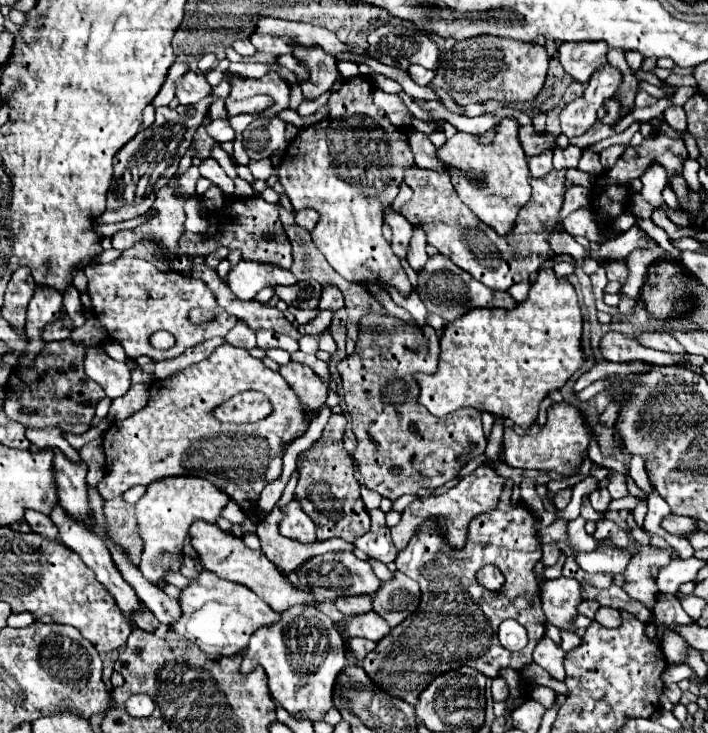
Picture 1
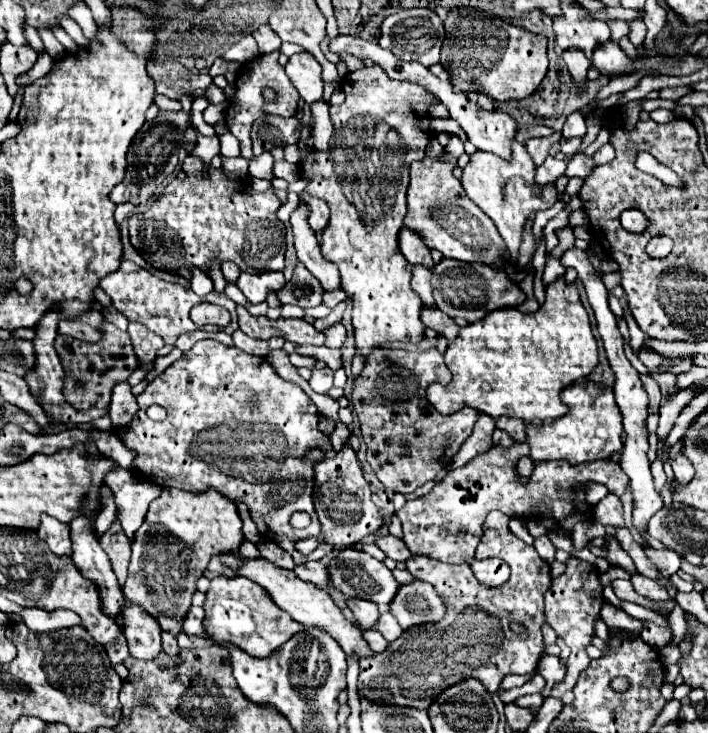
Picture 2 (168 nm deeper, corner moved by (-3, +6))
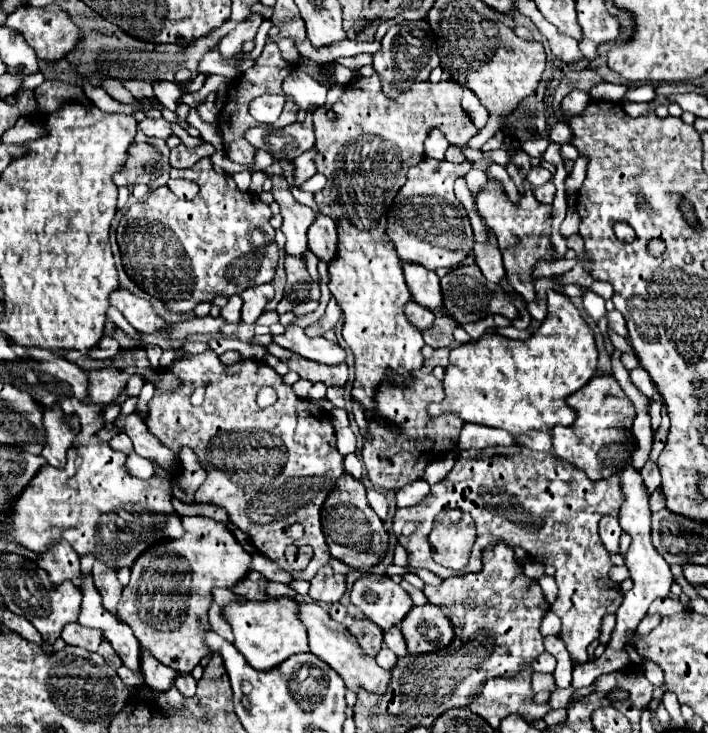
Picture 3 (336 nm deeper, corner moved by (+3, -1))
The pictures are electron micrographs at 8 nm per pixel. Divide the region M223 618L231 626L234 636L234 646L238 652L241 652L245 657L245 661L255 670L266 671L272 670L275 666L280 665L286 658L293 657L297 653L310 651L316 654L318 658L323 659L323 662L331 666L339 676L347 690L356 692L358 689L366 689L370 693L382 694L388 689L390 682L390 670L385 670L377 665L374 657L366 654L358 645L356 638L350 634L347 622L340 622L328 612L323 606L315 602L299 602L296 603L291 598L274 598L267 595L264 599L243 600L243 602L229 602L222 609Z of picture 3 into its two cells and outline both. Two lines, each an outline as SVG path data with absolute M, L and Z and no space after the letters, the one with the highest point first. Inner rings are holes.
M274 598L229 602L222 609L223 618L231 626L234 646L255 670L272 670L286 658L309 651L308 633L298 618L298 603L291 598Z
M299 602L298 618L308 633L309 651L323 659L341 676L347 690L356 692L358 689L366 689L367 692L378 694L386 692L391 679L390 670L378 666L375 658L362 650L356 638L350 634L347 622L338 621L327 609L315 602Z

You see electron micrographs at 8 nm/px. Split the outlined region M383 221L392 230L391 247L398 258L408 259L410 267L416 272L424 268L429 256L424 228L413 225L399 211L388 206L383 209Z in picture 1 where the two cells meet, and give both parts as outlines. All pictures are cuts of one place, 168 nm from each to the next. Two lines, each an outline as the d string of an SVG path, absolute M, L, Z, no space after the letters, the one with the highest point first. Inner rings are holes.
M388 206L383 209L383 221L392 230L391 247L398 258L404 258L412 238L413 224L404 218L399 211Z
M414 225L412 238L410 238L405 257L408 259L410 267L412 267L416 272L418 272L419 269L424 268L424 264L429 258L426 252L427 245L427 236L424 228L421 228L419 225Z

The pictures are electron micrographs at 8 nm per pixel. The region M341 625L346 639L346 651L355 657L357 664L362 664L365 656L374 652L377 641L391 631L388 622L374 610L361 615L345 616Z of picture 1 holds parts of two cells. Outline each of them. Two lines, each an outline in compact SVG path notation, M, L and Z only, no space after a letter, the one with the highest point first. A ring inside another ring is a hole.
M374 610L361 615L345 616L341 620L343 635L345 639L352 637L365 637L371 641L380 641L381 637L386 637L391 628L388 622L380 617Z
M352 637L346 639L346 651L355 657L357 664L364 662L365 656L374 652L377 642L371 641L365 637Z

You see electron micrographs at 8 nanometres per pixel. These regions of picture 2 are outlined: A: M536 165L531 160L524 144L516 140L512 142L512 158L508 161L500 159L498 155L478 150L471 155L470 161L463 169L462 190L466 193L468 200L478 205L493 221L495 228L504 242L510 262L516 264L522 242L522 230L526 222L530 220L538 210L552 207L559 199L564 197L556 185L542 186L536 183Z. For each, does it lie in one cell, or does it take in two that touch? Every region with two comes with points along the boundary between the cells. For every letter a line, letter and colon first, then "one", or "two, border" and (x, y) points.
A: one

